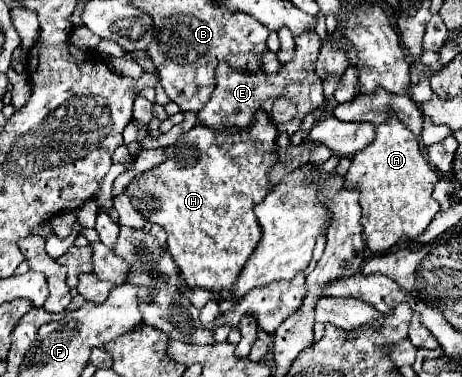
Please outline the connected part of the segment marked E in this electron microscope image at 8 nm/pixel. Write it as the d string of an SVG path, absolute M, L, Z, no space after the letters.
M303 32L301 36L295 36L295 58L289 64L283 64L279 72L267 74L263 70L257 72L245 72L245 70L231 70L229 62L219 62L215 70L215 90L211 94L211 100L203 106L203 110L197 116L197 124L205 124L209 128L223 128L223 126L249 126L253 120L253 114L257 110L271 112L275 98L289 98L295 108L295 122L277 122L277 130L285 134L295 134L299 130L299 120L303 120L309 112L317 110L323 104L323 86L315 74L315 62L321 48L321 38L315 32Z

